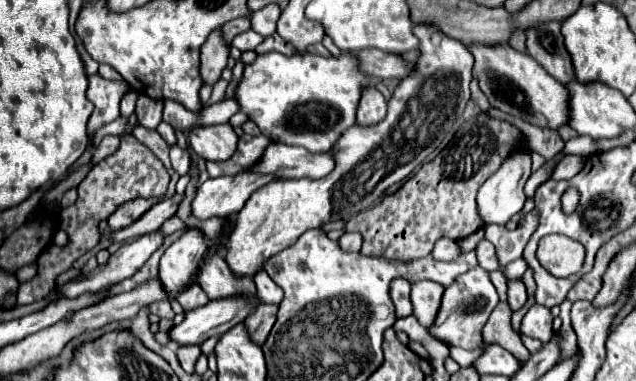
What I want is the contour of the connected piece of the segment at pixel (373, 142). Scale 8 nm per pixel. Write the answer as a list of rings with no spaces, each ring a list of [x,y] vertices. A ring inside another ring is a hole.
[[[415,25],[415,35],[419,37],[421,57],[415,65],[413,75],[405,77],[397,85],[397,89],[389,101],[387,117],[373,127],[361,127],[361,125],[349,127],[333,147],[337,163],[335,163],[335,169],[327,177],[321,179],[281,179],[281,181],[275,181],[275,183],[261,187],[259,191],[255,191],[251,195],[247,205],[237,215],[235,229],[233,229],[231,237],[227,239],[229,251],[223,257],[229,263],[229,269],[237,277],[253,277],[255,271],[261,271],[265,259],[277,255],[279,251],[283,251],[285,247],[295,243],[305,231],[317,229],[317,227],[325,225],[327,221],[349,219],[349,217],[361,213],[363,209],[371,207],[389,185],[409,177],[419,165],[423,165],[427,155],[433,153],[435,147],[443,141],[447,129],[451,129],[457,115],[465,111],[465,105],[471,97],[469,83],[471,83],[473,55],[467,51],[467,47],[461,41],[451,39],[445,33],[441,35],[441,31],[433,25]],[[409,109],[413,109],[413,125],[403,127],[403,119],[411,113]]]

